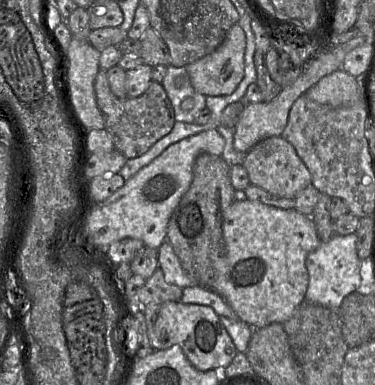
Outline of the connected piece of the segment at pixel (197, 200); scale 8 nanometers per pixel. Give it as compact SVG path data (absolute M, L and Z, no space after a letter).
M199 154L193 164L190 187L171 214L166 233L183 270L198 286L211 288L214 275L221 270L225 255L222 223L226 209L235 200L234 193L230 165L221 156Z

